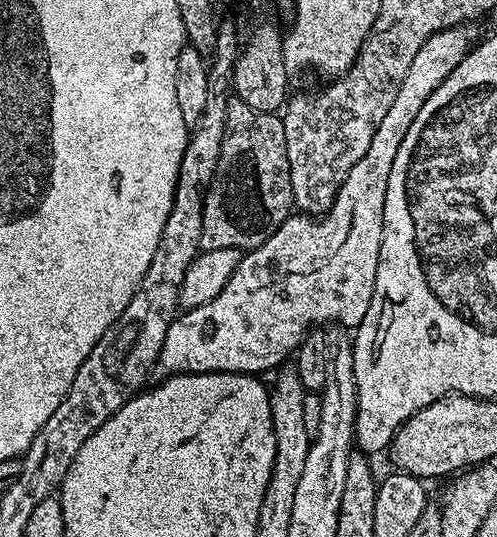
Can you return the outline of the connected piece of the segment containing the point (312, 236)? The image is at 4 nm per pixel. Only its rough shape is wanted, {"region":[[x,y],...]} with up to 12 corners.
{"region":[[480,39],[417,50],[365,158],[288,216],[225,290],[176,315],[163,374],[264,374],[316,326],[354,330],[393,158]]}

